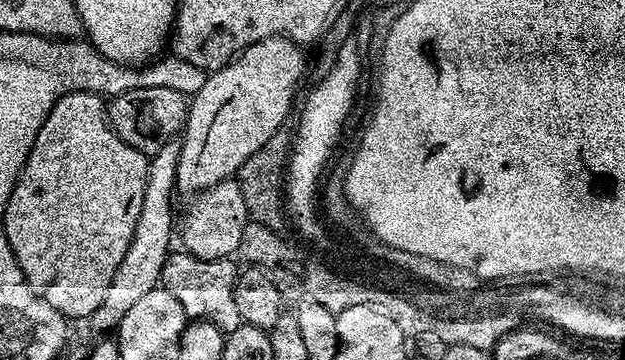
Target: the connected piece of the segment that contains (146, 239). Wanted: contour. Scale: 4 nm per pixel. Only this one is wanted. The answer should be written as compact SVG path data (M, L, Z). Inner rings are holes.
M180 143L164 144L158 152L149 156L149 173L146 189L143 190L143 206L139 209L139 222L135 224L135 234L131 238L131 246L127 246L127 254L123 254L123 262L119 262L119 270L115 270L115 278L111 278L111 286L107 286L107 294L91 317L91 323L105 334L116 329L123 314L139 302L139 298L151 294L151 290L161 283L163 262L171 251L169 243L175 240L175 216L173 220L173 196L177 187L177 163L181 153Z

